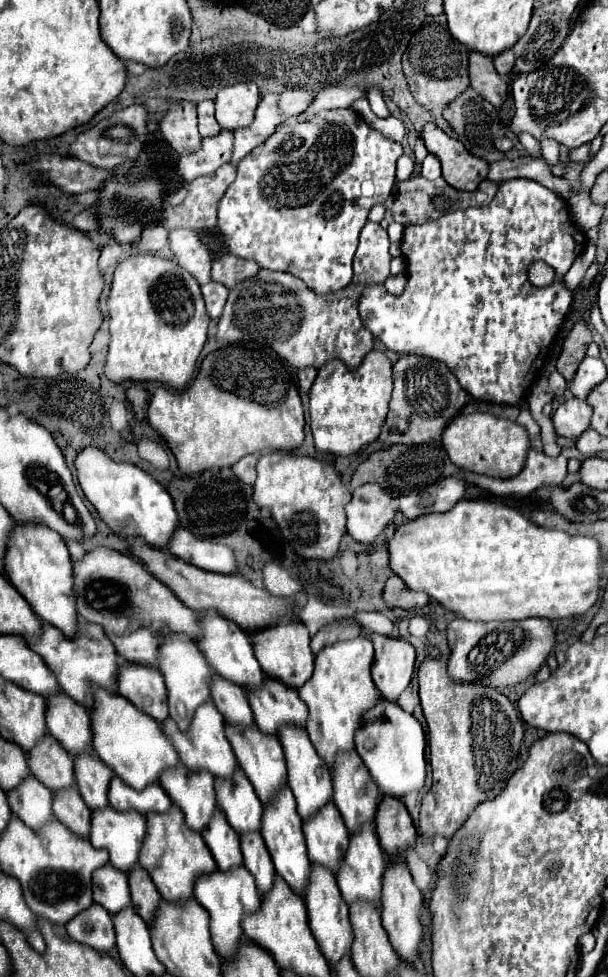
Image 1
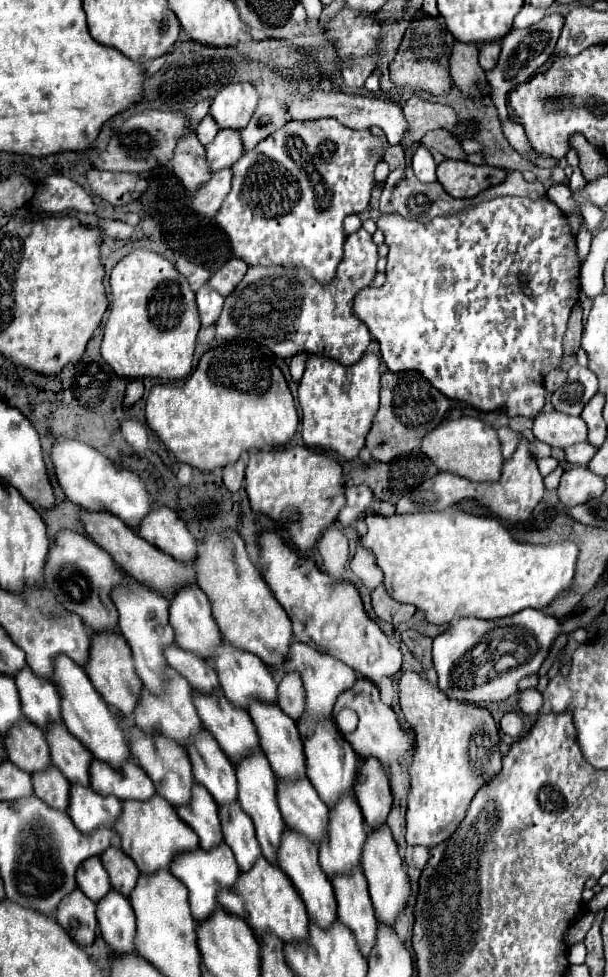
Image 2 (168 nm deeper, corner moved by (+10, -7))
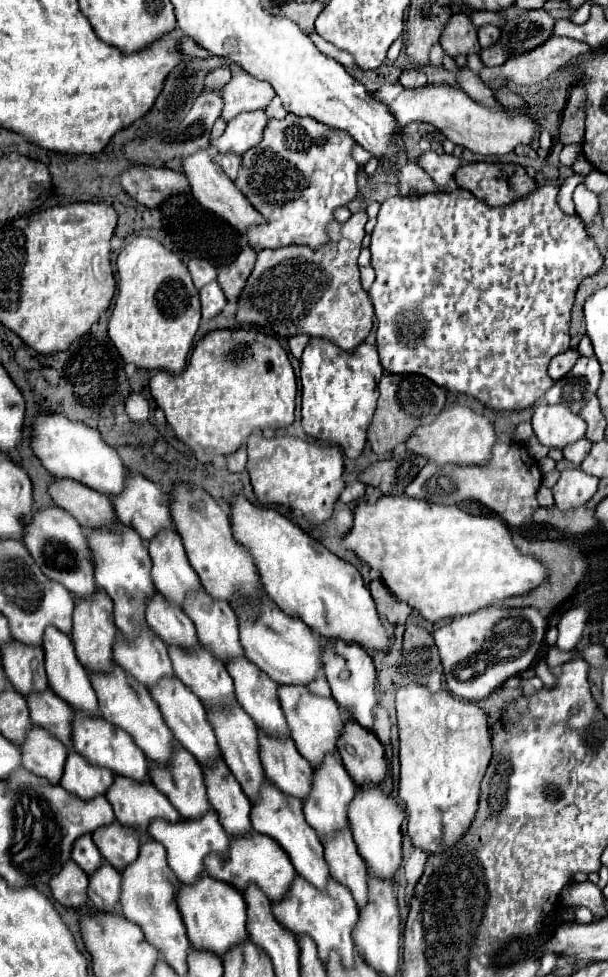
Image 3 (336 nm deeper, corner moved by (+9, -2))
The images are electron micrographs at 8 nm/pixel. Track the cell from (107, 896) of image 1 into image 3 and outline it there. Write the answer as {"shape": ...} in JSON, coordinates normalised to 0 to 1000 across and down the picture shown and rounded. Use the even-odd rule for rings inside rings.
{"shape":[[[148,854],[132,856],[132,858],[122,862],[118,878],[122,878],[122,882],[128,882],[128,886],[132,886],[141,895],[151,895],[151,893],[168,884],[168,874],[161,872],[161,868],[158,868],[158,864],[151,862],[151,856],[148,856]]]}

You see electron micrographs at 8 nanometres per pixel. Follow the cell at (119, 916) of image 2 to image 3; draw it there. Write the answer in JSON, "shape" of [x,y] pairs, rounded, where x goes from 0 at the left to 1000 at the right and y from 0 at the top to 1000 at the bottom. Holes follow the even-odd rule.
{"shape":[[[174,880],[161,888],[161,893],[155,893],[155,897],[148,897],[145,919],[158,931],[168,931],[168,933],[194,931],[197,901],[201,901],[197,893],[188,893],[188,888],[181,888],[181,884],[174,884]]]}

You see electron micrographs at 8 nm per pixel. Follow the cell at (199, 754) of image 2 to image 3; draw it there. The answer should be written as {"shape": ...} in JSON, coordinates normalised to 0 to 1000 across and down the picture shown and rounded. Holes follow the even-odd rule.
{"shape":[[[289,692],[286,696],[273,696],[273,700],[260,700],[260,704],[253,704],[250,708],[253,719],[260,721],[266,735],[273,737],[273,743],[283,747],[286,755],[332,782],[332,784],[345,784],[362,776],[362,768],[355,762],[355,753],[349,743],[339,737],[339,727],[332,725],[332,719],[326,716],[326,712],[319,712],[319,708],[313,708],[313,704],[306,704]]]}

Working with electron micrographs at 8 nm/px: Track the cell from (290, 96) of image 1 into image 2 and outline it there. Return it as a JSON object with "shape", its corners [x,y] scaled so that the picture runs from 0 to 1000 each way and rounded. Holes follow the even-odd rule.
{"shape":[[[521,91],[508,99],[492,99],[472,105],[479,122],[528,122],[528,120],[548,120],[561,124],[561,128],[574,132],[607,132],[613,128],[627,130],[633,134],[633,140],[640,148],[656,148],[669,130],[669,124],[663,120],[660,107],[646,105],[640,101],[620,101],[613,97],[567,97],[561,93],[548,91]]]}

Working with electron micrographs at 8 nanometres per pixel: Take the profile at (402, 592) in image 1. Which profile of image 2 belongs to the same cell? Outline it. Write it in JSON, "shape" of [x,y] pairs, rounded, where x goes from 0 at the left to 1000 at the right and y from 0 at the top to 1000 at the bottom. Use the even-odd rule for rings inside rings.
{"shape":[[[623,599],[613,607],[610,607],[610,619],[613,625],[623,634],[656,640],[663,636],[673,636],[683,627],[679,619],[666,619],[666,617],[653,617],[646,611],[640,611],[640,607],[633,605],[633,599]]]}

